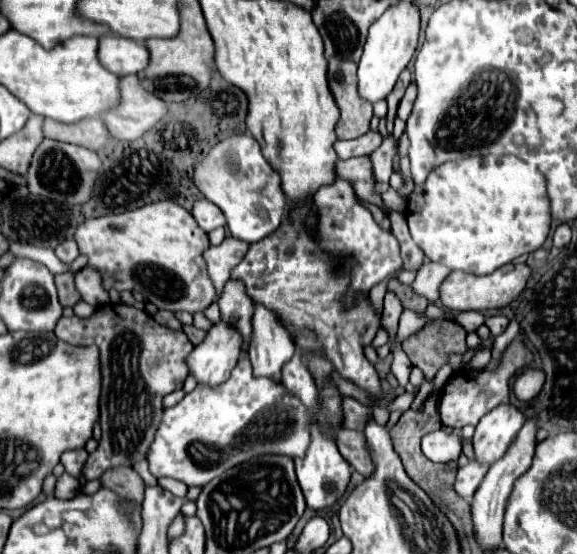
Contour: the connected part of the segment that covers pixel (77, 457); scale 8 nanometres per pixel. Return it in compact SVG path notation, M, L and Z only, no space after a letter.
M67 450L63 452L61 456L61 464L65 466L65 470L71 474L71 476L77 476L81 482L85 482L85 476L83 476L83 464L87 460L87 450Z

